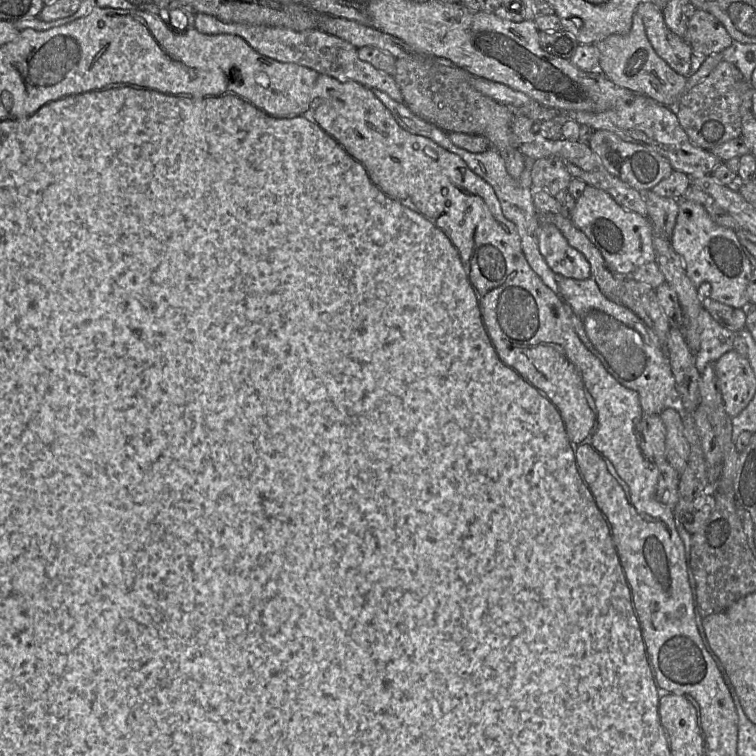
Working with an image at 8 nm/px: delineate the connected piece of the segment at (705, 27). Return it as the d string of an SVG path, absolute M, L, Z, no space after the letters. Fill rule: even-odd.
M692 9L685 39L694 54L707 57L720 54L734 41L714 15L700 9Z

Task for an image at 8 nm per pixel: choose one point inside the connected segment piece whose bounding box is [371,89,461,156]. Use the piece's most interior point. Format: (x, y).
(405, 118)

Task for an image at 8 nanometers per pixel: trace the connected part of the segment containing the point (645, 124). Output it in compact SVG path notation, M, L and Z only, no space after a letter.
M636 95L630 102L620 107L600 113L569 111L560 114L564 119L590 126L594 131L607 130L626 142L652 148L669 160L673 170L688 176L710 175L715 167L723 163L711 151L704 150L691 142L681 127L674 108L659 104L645 95Z

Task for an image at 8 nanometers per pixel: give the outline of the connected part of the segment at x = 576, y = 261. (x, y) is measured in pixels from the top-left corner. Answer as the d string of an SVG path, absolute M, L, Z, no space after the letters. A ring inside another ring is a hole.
M542 222L538 228L538 247L550 269L567 278L590 278L590 264L585 256L571 247L553 224Z

